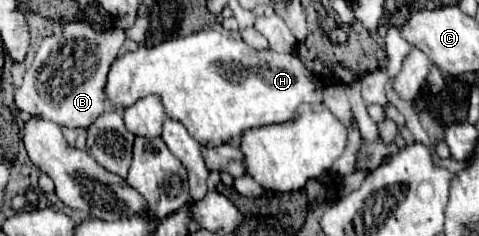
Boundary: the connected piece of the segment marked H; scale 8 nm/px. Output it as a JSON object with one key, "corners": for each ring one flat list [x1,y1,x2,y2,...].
{"corners":[[216,29,170,39,152,49,140,45,134,53,118,55,104,93,116,109,126,109,150,93,160,95,168,117,180,121,204,147,228,143,252,127,284,123,300,103,322,101,322,87,298,57,256,51,240,37,224,37]]}

